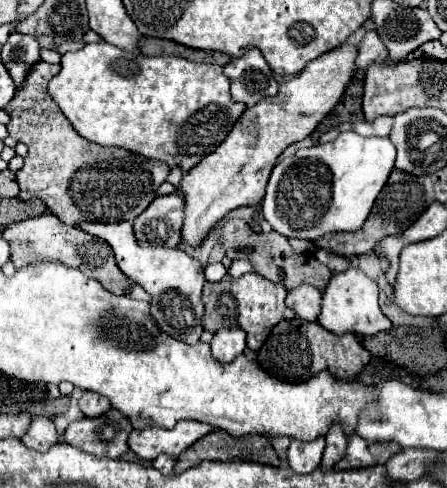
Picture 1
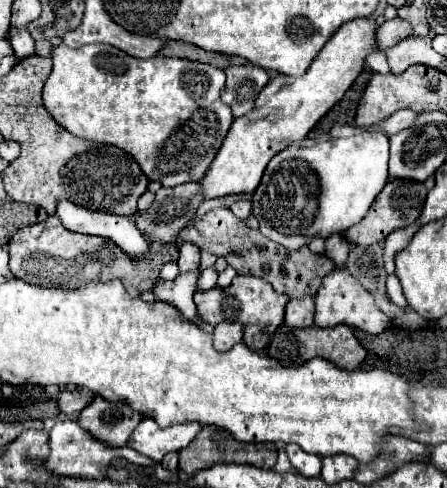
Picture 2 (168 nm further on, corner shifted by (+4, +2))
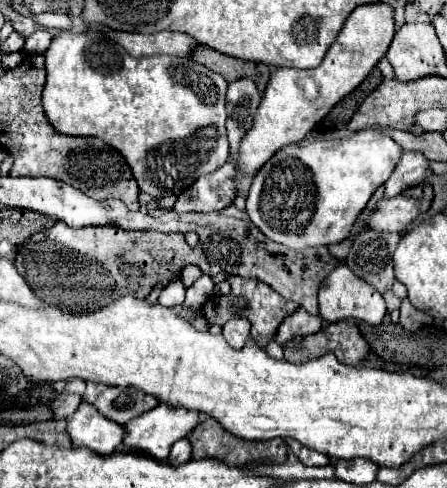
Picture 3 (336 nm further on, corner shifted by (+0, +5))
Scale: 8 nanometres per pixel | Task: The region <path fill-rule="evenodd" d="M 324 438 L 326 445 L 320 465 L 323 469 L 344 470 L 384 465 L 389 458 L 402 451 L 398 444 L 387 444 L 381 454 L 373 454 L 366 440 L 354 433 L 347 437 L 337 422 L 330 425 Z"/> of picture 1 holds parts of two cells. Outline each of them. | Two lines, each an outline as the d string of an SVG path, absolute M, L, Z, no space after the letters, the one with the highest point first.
M332 423L327 429L327 434L324 436L326 445L324 448L321 465L323 469L332 469L336 461L344 457L346 452L348 437L346 432L339 423Z
M352 433L348 436L344 457L336 461L333 468L344 470L384 465L389 458L401 451L402 448L399 447L398 444L387 444L387 448L383 448L381 454L373 454L373 452L369 450L369 443L366 440L362 440L358 434Z

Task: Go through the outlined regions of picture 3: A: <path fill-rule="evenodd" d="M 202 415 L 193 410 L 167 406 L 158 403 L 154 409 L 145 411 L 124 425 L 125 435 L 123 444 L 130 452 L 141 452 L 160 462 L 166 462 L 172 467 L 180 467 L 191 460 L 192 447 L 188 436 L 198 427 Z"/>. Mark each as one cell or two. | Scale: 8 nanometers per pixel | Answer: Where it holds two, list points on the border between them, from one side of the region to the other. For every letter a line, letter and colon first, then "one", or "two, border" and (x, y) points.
A: two, border (187, 438), (180, 438), (170, 448), (166, 461)

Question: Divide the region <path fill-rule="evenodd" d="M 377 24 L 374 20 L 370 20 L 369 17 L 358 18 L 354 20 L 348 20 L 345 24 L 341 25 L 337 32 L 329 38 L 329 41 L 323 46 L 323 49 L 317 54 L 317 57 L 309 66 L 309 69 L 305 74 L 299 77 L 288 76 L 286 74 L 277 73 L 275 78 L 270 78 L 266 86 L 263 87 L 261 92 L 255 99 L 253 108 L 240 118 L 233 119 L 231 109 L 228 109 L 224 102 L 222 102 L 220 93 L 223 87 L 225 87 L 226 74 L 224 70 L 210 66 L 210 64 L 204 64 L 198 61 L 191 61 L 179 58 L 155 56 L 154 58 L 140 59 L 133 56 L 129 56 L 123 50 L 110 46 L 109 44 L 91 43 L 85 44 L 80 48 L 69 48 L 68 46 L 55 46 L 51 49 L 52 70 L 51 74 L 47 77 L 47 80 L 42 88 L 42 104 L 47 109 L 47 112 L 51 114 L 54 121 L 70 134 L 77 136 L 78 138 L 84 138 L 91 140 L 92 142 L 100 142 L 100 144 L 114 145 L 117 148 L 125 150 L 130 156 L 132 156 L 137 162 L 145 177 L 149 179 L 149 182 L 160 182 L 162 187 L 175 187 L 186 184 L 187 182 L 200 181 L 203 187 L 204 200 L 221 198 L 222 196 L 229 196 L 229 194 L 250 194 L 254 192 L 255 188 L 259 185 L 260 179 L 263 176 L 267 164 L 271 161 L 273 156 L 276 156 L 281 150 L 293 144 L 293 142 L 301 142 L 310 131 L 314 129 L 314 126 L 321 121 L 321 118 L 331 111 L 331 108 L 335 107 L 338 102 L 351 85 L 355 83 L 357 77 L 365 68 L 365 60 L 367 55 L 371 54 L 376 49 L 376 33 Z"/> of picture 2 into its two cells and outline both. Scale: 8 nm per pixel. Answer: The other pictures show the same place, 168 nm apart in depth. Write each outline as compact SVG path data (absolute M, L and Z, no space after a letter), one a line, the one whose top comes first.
M369 17L348 20L329 38L305 74L293 77L277 73L275 78L270 78L257 95L253 108L245 116L234 119L206 177L201 179L204 200L254 192L271 158L307 137L355 83L365 68L367 55L376 49L377 28Z
M102 43L85 44L80 48L74 49L61 44L61 46L55 46L55 48L51 49L50 60L52 61L52 70L42 88L42 104L61 128L78 138L100 142L100 144L114 145L125 150L134 158L145 177L149 179L149 182L160 182L162 187L180 186L187 182L201 181L201 179L206 177L207 170L210 169L211 163L214 161L215 155L218 154L221 145L223 145L223 141L225 141L234 121L231 109L224 105L220 97L226 81L224 70L198 61L161 55L148 59L135 58L129 56L123 50L115 48L115 46Z

